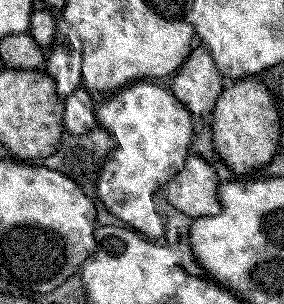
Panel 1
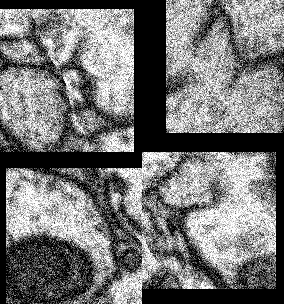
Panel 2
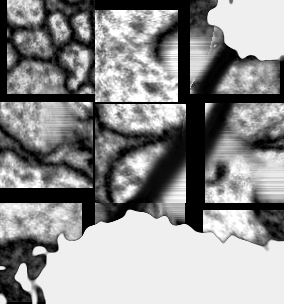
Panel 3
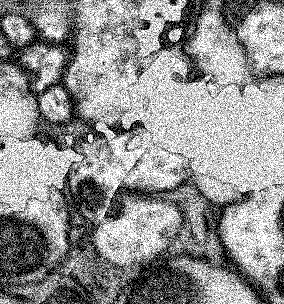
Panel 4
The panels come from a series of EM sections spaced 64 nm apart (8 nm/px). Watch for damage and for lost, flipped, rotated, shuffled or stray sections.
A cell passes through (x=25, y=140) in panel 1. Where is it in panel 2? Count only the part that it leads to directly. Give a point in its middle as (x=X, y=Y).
(x=25, y=100)

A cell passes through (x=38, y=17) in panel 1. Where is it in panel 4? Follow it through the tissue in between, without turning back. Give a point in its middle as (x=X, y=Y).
(x=18, y=30)

